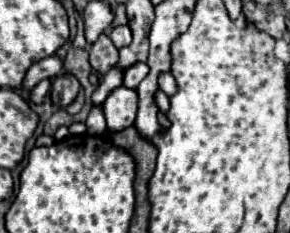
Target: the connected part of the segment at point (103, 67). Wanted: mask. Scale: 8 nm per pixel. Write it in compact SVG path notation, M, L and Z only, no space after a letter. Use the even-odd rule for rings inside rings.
M101 34L97 42L91 46L91 66L99 74L107 74L111 68L115 68L117 62L119 62L119 50L115 48L109 36Z

